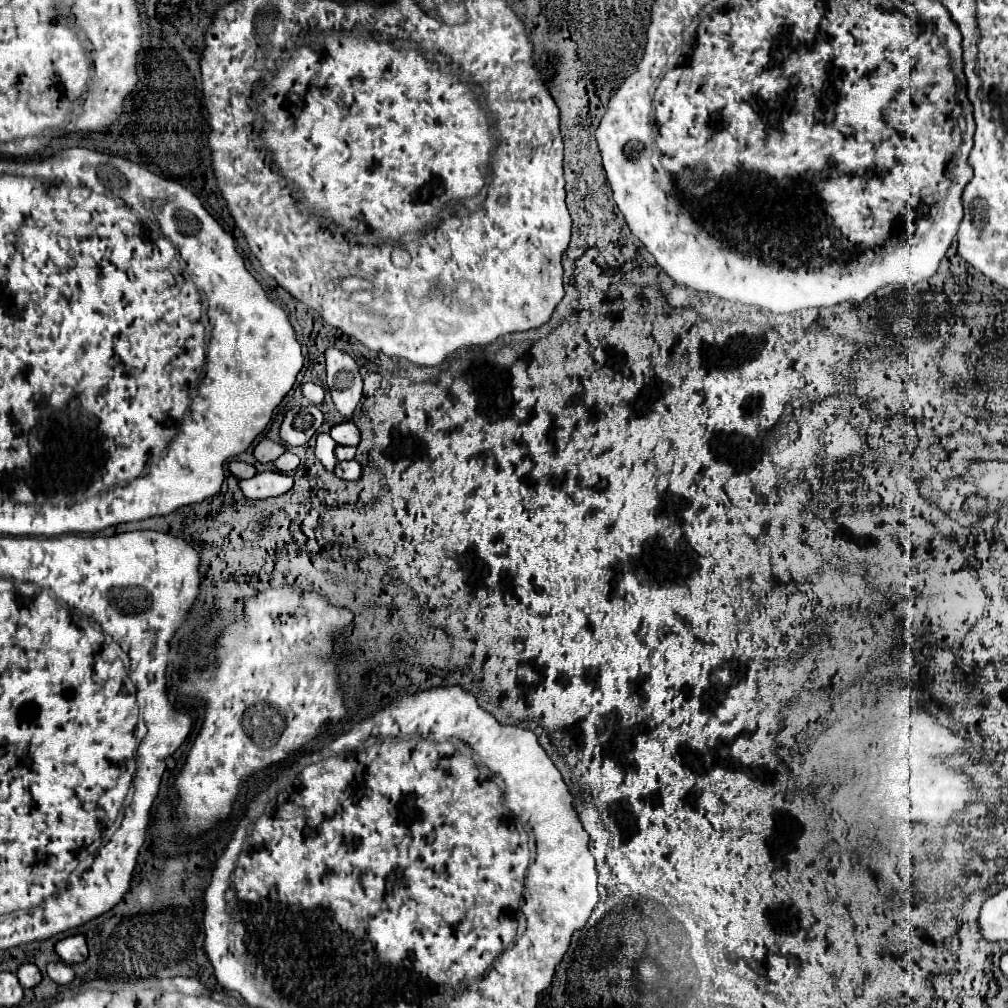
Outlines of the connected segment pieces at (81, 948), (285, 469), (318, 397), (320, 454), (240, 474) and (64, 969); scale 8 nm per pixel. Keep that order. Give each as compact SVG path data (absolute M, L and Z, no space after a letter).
M74 935L74 937L66 937L62 941L58 941L56 945L56 953L62 959L88 959L88 947L86 947L86 939L84 935Z
M286 451L284 455L280 455L280 457L276 459L276 463L274 463L274 467L276 467L278 471L282 471L282 473L292 473L298 465L300 465L300 457L294 455L294 453L290 453L290 451Z
M304 383L302 393L304 393L304 397L306 397L310 403L314 403L314 405L322 403L322 399L324 399L324 395L326 395L324 387L322 387L322 385L316 385L316 383Z
M322 433L316 437L316 445L314 445L314 455L316 459L326 467L326 471L334 471L336 469L336 457L334 457L334 439L328 435L328 433Z
M232 461L232 463L228 465L228 471L230 471L236 479L250 479L250 477L256 475L254 465L250 465L250 463L242 463L242 461Z
M50 963L48 969L46 969L48 977L60 985L68 985L72 979L74 979L74 971L70 965L66 963Z

